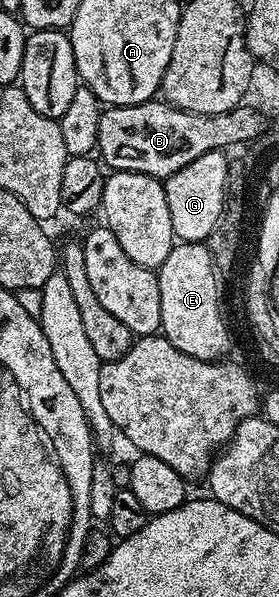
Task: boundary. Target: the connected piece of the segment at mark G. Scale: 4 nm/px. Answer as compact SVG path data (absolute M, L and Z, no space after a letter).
M223 151L206 153L201 159L193 159L181 171L165 181L165 199L169 199L169 215L173 219L173 231L180 242L206 242L207 236L217 227L228 204L227 168L228 154Z

